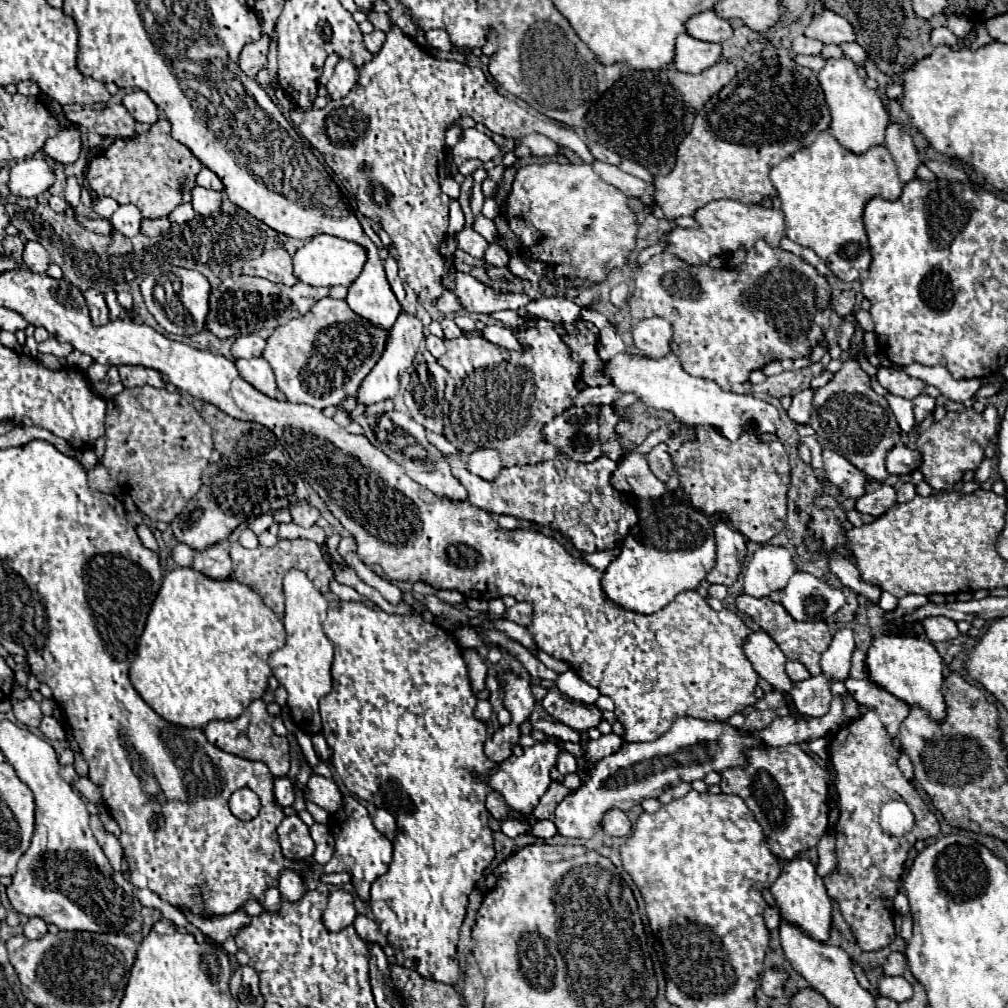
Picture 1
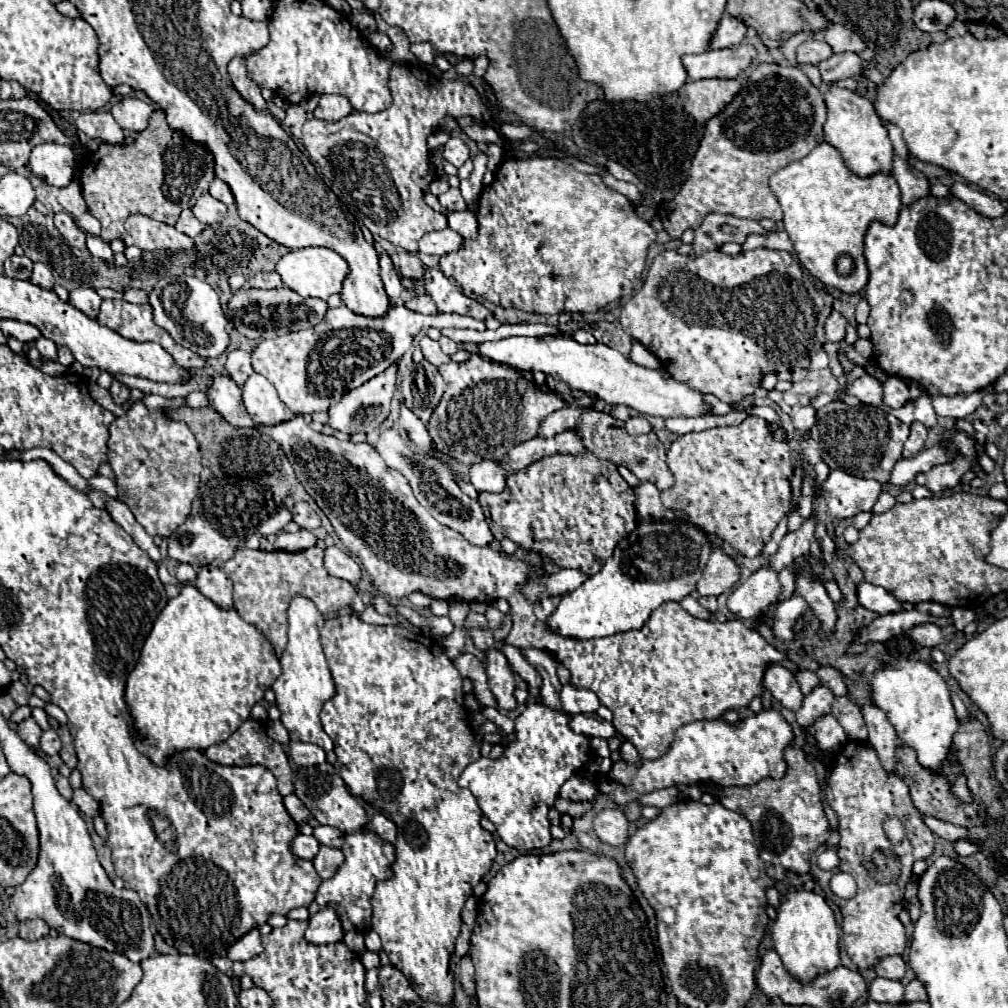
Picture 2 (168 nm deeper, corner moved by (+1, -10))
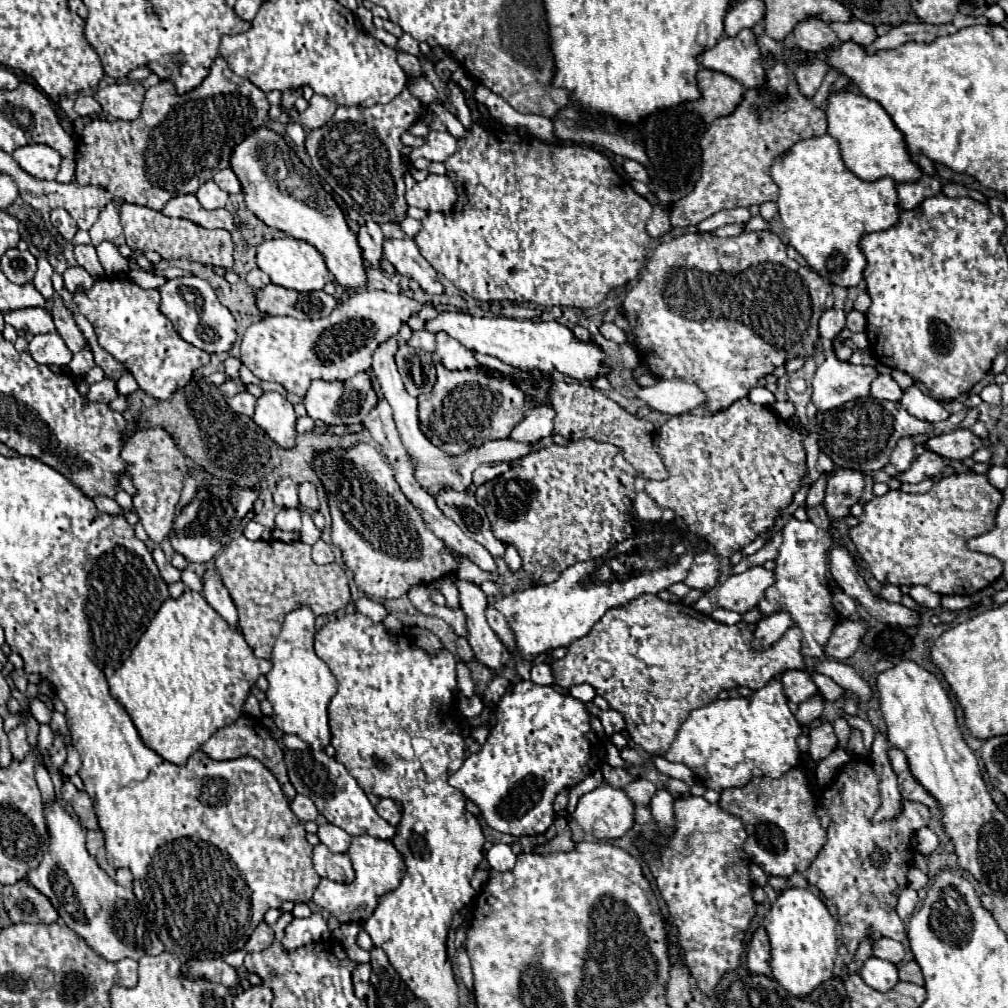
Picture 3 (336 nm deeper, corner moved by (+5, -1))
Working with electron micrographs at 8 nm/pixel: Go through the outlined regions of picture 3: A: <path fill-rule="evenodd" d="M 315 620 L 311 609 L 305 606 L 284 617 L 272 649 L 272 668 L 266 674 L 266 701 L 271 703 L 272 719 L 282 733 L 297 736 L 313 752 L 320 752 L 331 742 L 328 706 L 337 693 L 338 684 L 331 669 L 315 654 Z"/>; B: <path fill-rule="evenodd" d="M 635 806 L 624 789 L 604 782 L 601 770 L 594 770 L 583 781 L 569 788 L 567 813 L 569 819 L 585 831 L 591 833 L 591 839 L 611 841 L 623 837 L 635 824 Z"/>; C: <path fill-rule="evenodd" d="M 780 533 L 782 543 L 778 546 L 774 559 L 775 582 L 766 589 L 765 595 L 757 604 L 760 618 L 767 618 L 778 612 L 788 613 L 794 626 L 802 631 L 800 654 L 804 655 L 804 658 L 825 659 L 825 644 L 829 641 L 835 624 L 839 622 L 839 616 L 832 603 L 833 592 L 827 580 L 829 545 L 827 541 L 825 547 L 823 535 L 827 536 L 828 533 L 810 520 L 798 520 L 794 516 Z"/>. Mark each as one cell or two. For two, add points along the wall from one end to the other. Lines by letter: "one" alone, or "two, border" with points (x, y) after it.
A: one
B: two, border (603, 782), (586, 791), (578, 799), (569, 815)
C: one

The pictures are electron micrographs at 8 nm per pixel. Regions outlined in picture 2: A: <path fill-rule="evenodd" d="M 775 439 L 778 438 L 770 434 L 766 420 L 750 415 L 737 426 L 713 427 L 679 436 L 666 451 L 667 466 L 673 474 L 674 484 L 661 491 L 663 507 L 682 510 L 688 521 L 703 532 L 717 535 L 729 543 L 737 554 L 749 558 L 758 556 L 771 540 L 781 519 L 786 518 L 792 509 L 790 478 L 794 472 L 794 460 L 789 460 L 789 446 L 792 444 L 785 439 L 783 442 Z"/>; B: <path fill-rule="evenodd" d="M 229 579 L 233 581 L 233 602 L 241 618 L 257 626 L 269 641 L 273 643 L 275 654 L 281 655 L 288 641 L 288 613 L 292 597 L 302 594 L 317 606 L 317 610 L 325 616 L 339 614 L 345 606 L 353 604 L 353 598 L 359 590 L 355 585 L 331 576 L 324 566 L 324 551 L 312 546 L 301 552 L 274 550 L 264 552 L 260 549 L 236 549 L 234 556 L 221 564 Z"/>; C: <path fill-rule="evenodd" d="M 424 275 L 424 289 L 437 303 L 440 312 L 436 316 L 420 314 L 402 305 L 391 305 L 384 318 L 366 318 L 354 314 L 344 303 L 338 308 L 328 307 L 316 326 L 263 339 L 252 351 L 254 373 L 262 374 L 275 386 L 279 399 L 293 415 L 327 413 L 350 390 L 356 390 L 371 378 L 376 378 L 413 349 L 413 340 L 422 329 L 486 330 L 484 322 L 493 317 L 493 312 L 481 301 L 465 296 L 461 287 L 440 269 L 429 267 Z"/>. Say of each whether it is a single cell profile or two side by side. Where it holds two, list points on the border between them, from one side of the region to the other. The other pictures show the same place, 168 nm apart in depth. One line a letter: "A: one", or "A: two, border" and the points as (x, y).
A: one
B: one
C: two, border (440, 313), (468, 315), (483, 322)

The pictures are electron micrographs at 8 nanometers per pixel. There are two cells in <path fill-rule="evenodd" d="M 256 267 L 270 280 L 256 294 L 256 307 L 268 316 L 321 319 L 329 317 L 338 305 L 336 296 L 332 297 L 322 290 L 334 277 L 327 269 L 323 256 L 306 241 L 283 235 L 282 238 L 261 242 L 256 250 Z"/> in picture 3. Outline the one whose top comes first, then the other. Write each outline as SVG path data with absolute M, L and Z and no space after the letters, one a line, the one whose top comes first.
M283 235L282 238L261 242L256 250L256 267L265 272L273 285L297 292L322 290L326 283L334 280L327 269L323 256L306 241Z
M269 282L257 291L256 307L268 316L289 316L295 319L321 319L329 317L337 307L336 296L323 290L297 292Z

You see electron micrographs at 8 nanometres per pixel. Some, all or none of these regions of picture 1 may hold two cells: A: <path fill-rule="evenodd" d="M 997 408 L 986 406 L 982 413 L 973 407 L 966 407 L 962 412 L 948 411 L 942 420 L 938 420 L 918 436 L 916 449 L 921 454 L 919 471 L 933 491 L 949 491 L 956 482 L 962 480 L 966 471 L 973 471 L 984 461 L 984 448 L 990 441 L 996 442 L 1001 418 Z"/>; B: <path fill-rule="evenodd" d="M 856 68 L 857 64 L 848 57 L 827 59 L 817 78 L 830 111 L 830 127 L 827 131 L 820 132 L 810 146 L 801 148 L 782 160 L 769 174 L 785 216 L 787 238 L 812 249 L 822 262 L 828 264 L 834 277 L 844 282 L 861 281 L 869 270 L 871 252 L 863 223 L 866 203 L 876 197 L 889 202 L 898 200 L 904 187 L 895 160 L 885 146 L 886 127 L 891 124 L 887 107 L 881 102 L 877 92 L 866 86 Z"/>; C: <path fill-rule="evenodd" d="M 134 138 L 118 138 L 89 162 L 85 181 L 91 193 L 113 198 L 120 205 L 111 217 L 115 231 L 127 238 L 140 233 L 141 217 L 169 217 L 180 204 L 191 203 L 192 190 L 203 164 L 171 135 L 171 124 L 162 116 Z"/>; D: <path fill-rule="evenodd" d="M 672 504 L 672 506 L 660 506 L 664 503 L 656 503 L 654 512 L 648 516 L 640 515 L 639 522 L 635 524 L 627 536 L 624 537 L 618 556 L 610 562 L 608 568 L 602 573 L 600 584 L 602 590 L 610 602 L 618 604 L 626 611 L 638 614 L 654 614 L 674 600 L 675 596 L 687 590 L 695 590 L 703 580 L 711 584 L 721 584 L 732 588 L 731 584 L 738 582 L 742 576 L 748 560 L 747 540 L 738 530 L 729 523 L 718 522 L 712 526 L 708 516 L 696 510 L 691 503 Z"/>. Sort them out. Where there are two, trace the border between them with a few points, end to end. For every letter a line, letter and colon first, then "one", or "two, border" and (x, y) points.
A: one
B: two, border (827, 130), (841, 145), (854, 153), (863, 153), (872, 145), (884, 145)
C: two, border (120, 205), (132, 203), (139, 210), (141, 216)
D: two, border (713, 526), (715, 561), (714, 565), (707, 572), (705, 579)

